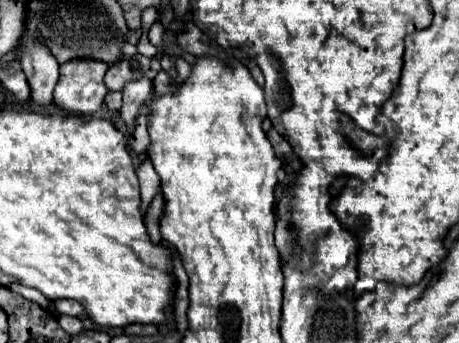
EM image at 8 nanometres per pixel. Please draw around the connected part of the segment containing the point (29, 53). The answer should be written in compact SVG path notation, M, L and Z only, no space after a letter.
M25 34L23 46L25 54L21 58L21 68L31 86L31 100L39 106L49 106L53 88L59 80L59 64L47 46L37 42L37 34Z

